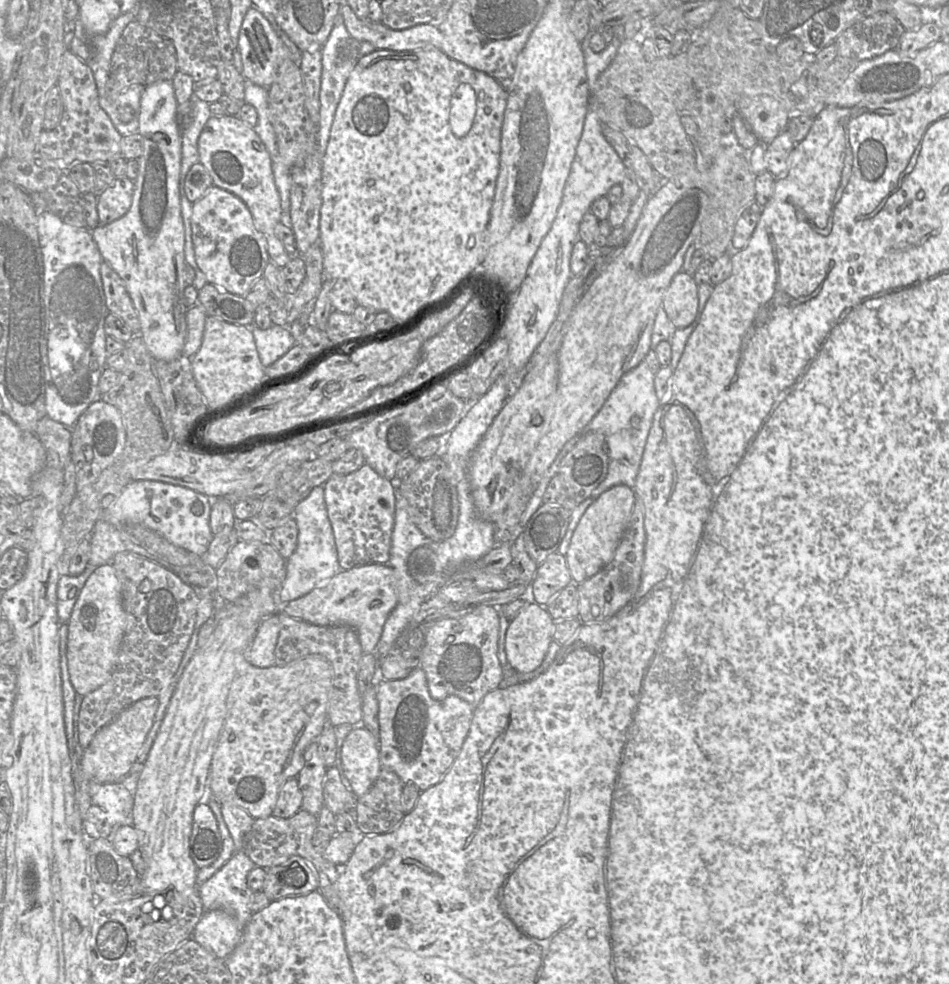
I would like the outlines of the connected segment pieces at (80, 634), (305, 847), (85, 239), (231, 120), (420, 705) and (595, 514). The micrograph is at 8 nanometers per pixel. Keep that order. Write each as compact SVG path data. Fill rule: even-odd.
M112 563L99 566L82 588L68 620L67 659L72 686L85 696L111 678L127 626L122 587Z
M303 809L287 819L277 818L272 815L255 819L251 830L245 835L244 845L240 851L244 851L257 867L264 869L279 865L292 856L304 858L317 874L318 891L330 907L338 912L340 898L338 897L336 882L340 876L340 869L329 862L323 856L323 852L314 847L312 839L317 829L318 817Z
M38 212L37 216L37 231L39 235L39 243L43 256L44 263L44 302L46 307L46 332L47 332L47 354L48 354L48 369L50 373L50 381L45 382L45 409L49 418L59 422L67 428L73 428L79 416L88 408L95 400L100 399L98 390L99 378L106 368L107 353L105 350L105 339L107 335L104 331L104 320L109 314L106 307L105 296L100 275L100 268L103 258L98 249L96 242L89 230L76 228L64 223L58 216L49 212Z
M211 115L198 139L198 151L199 162L207 169L213 185L233 193L246 204L256 228L267 241L270 261L280 268L284 267L293 255L285 250L275 234L275 227L282 219L281 201L270 155L254 128L238 116Z
M421 667L411 670L404 679L386 681L378 678L377 699L382 768L392 770L404 784L413 783L421 792L441 782L462 749L470 730L475 708L454 695L441 701L433 699L429 692L426 674Z
M616 485L603 492L585 511L565 555L573 583L580 584L603 569L614 557L636 501L633 488Z

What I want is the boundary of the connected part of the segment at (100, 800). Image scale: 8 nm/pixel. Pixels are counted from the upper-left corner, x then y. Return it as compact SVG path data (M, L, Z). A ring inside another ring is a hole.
M136 762L123 783L113 782L104 785L91 785L91 802L106 811L114 831L123 825L133 825L134 789L144 764Z

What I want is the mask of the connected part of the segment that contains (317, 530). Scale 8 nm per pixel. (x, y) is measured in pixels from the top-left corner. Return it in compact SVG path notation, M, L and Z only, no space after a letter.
M324 485L315 487L305 499L296 505L293 518L298 528L297 547L286 560L286 576L278 591L280 606L323 586L341 570L333 529L325 504Z

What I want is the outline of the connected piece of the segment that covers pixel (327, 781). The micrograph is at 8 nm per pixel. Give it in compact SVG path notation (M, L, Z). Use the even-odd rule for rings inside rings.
M335 766L327 769L324 779L324 806L336 816L345 812L355 812L357 797L344 786Z

